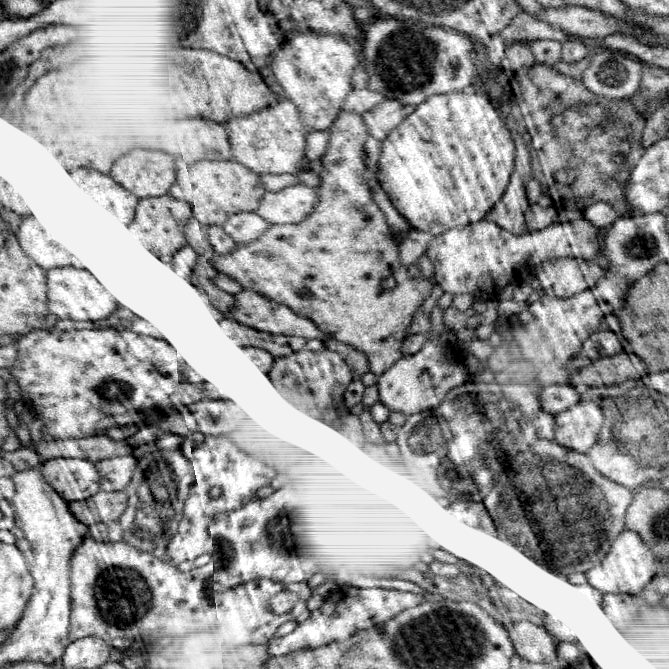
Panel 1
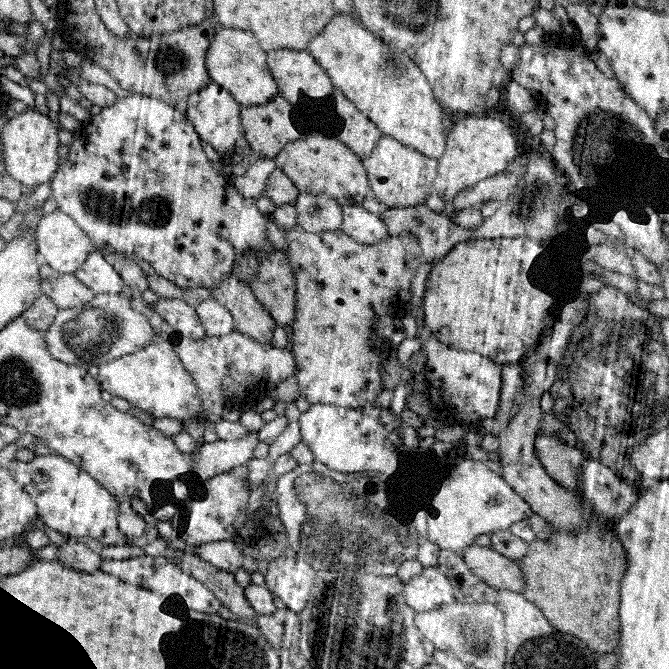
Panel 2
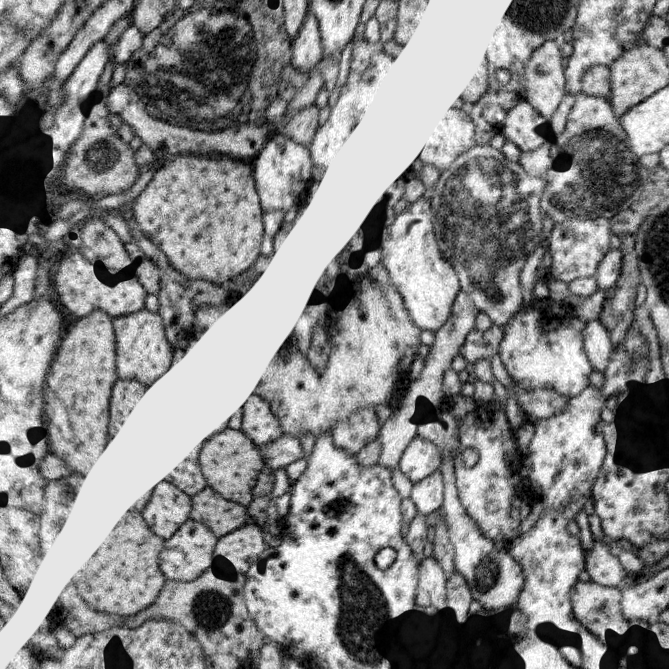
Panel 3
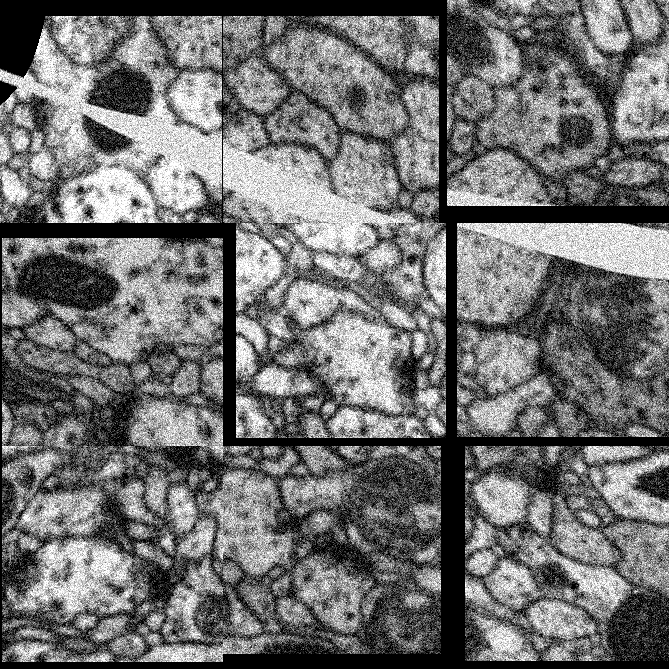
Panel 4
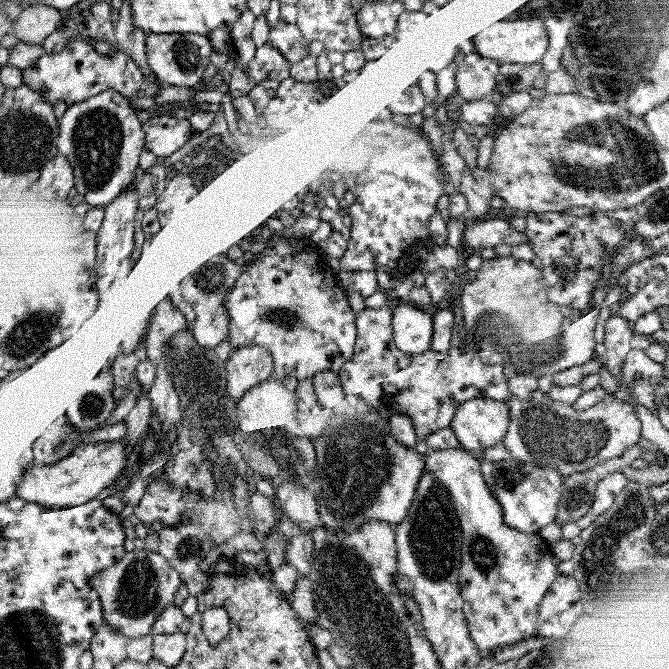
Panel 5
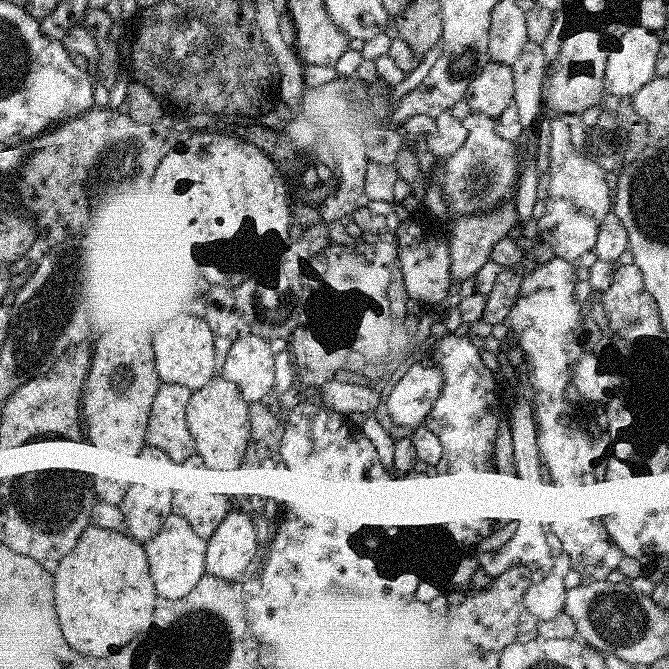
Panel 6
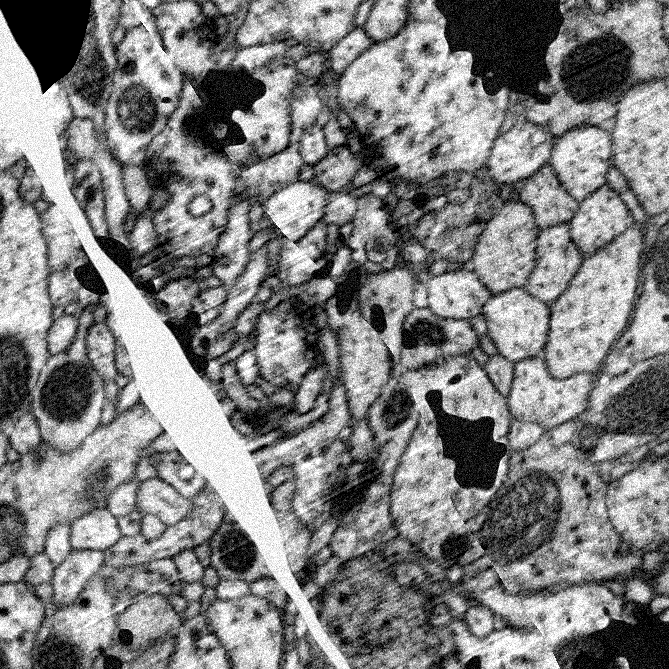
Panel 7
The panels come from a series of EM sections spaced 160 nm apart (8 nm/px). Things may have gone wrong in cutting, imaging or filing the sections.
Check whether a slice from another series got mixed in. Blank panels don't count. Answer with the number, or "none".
5

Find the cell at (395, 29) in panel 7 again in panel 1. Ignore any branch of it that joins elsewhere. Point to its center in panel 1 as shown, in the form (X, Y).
(75, 480)

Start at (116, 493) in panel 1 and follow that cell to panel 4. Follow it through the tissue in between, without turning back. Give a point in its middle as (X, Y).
(95, 390)

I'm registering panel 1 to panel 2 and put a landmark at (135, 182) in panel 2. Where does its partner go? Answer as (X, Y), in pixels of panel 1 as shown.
(80, 391)

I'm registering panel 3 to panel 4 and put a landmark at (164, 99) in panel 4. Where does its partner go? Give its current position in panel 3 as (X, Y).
(197, 578)

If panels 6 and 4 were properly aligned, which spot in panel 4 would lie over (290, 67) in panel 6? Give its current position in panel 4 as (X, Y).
(585, 416)

